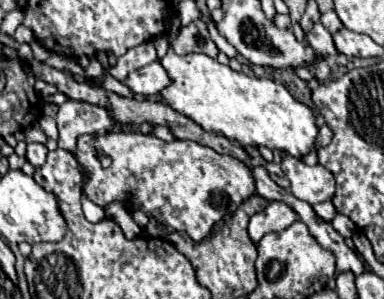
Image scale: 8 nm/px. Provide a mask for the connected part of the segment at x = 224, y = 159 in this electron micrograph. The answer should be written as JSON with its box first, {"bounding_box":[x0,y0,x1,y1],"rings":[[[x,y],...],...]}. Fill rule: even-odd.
{"bounding_box":[74,130,256,242],"rings":[[[112,130],[100,138],[84,134],[78,138],[74,158],[80,172],[88,174],[84,180],[88,200],[100,208],[118,200],[130,212],[140,210],[148,218],[156,218],[168,230],[186,232],[194,242],[204,240],[216,222],[226,214],[234,214],[256,192],[252,174],[244,162],[192,140],[164,142],[154,134],[132,130]],[[100,154],[110,156],[112,166],[102,168]]]}

